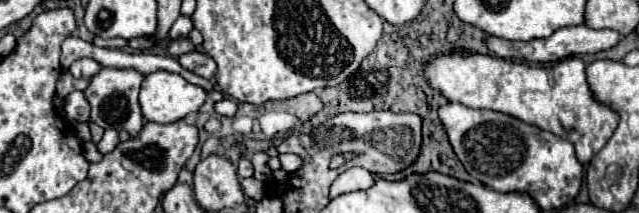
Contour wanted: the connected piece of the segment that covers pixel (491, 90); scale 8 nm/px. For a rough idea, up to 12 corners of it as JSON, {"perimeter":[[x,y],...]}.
{"perimeter":[[451,48],[427,60],[449,102],[569,140],[581,164],[615,110],[581,58],[551,66]]}

